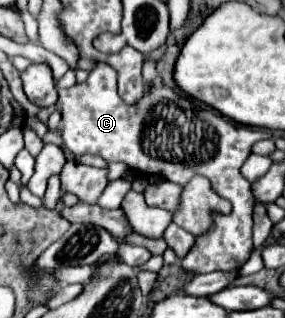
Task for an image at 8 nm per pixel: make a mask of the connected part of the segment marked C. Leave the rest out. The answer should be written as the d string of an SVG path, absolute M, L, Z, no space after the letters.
M102 65L90 71L90 77L82 85L74 85L70 89L60 89L60 113L62 113L62 143L64 149L68 149L76 159L82 155L100 155L102 159L110 161L124 161L132 169L136 169L142 175L162 175L164 179L172 183L186 185L194 175L204 175L210 179L212 189L226 201L232 203L232 213L230 215L214 215L214 227L202 235L196 237L196 245L192 251L186 255L182 261L182 267L186 271L192 271L196 275L200 273L210 273L210 271L230 271L242 265L252 251L252 195L250 195L250 183L248 179L240 173L240 167L252 153L252 145L260 141L260 137L268 137L266 131L254 129L254 127L236 127L234 121L218 113L216 109L208 107L202 101L192 99L178 87L168 87L168 85L152 85L144 97L128 105L120 99L118 89L116 89L116 77L114 69Z

